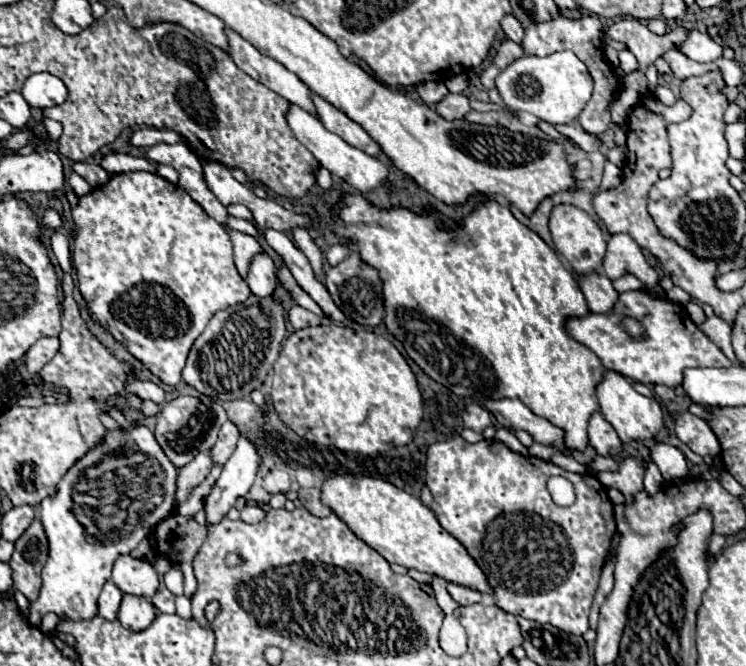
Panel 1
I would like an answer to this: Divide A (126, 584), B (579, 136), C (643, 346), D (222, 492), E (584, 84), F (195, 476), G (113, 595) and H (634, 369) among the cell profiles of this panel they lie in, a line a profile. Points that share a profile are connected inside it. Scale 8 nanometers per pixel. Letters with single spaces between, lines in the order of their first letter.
A
B
C H
D
E
F
G

